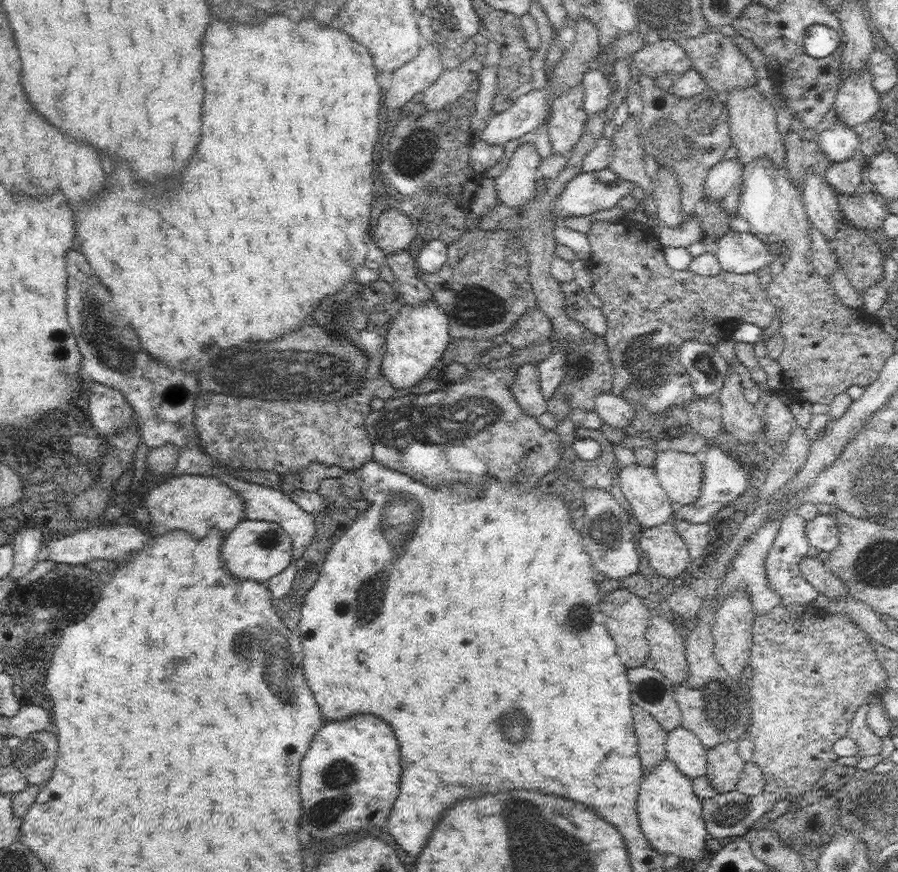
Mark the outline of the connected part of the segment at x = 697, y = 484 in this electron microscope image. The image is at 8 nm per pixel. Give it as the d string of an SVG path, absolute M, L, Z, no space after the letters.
M668 448L658 450L653 468L661 487L676 507L699 500L703 483L703 466L699 455Z

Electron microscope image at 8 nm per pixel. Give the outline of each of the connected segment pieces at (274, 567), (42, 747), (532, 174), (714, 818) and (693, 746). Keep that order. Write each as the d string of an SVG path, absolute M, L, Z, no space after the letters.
M246 518L240 521L230 534L225 536L221 546L221 555L225 567L236 578L257 580L266 584L292 562L293 542L280 524Z
M51 730L29 734L12 749L11 763L26 777L28 786L42 788L55 771L58 748L57 736Z
M531 144L519 146L507 162L506 168L494 178L499 203L510 207L524 207L532 202L539 177L541 157Z
M734 790L726 795L702 799L704 824L710 838L750 836L756 823L780 800L778 794L767 792L748 796Z
M680 726L668 732L665 747L667 758L688 778L694 780L707 773L707 748L690 729Z

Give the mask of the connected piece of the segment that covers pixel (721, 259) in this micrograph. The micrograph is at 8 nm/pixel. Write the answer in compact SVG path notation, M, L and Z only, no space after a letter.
M730 229L716 244L715 256L721 270L746 274L760 270L778 258L768 249L769 246L764 245L754 234Z

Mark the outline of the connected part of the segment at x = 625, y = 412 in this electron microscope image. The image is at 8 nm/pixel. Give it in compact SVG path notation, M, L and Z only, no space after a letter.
M605 392L596 395L595 411L603 420L603 424L625 429L634 420L635 407L627 400Z

